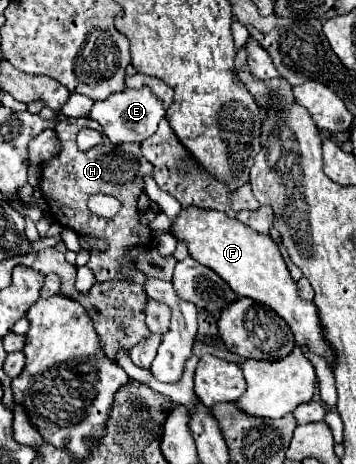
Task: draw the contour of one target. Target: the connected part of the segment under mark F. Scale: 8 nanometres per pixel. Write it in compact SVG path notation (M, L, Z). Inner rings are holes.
M198 207L182 209L170 231L178 241L186 241L190 255L198 263L214 269L236 295L270 305L282 319L286 319L286 323L290 323L296 343L300 347L310 347L316 355L322 355L326 363L330 363L330 369L334 369L336 355L322 333L318 309L314 307L314 301L306 303L306 299L298 299L296 281L290 277L278 243L270 235L254 233L252 227L246 227L238 219L230 219L222 211L206 211Z

